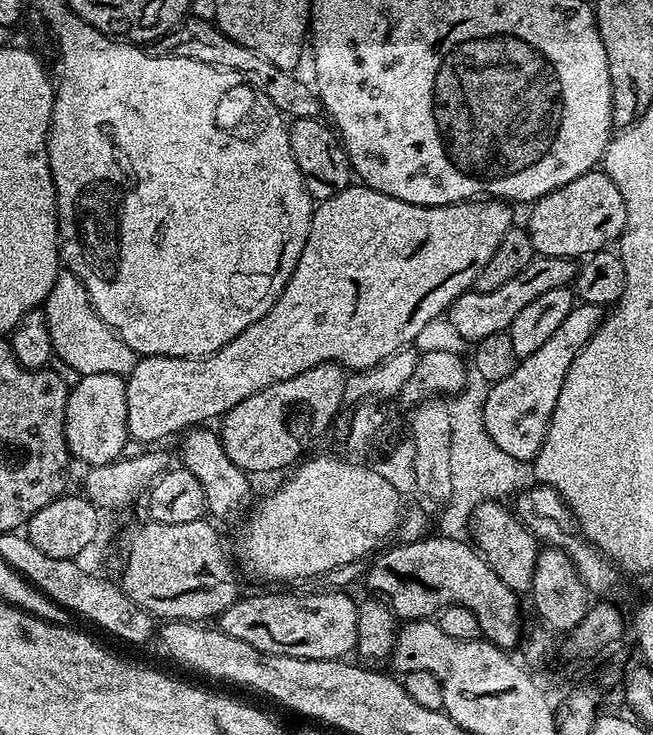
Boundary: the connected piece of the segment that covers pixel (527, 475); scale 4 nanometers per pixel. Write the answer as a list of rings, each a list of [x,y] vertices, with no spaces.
[[[475,372],[469,373],[467,375],[467,380],[462,387],[461,391],[453,395],[453,398],[447,403],[447,418],[449,419],[449,427],[450,427],[450,457],[449,457],[449,463],[450,463],[450,484],[451,484],[451,498],[449,500],[448,505],[445,505],[443,510],[441,511],[441,514],[439,515],[440,524],[437,528],[437,531],[439,532],[439,535],[444,536],[446,538],[452,538],[455,541],[462,541],[466,542],[469,539],[468,534],[468,520],[471,516],[470,509],[473,507],[473,504],[479,503],[481,498],[506,498],[504,496],[510,494],[513,495],[514,493],[517,493],[518,491],[521,491],[524,487],[527,487],[529,485],[530,479],[531,479],[531,465],[527,461],[522,461],[520,459],[516,459],[513,456],[510,456],[510,454],[503,453],[502,450],[499,449],[498,446],[494,445],[494,442],[491,438],[489,438],[488,435],[485,434],[485,423],[482,422],[482,414],[484,413],[484,404],[485,400],[488,397],[488,384],[487,381],[484,381],[480,375],[476,374]]]

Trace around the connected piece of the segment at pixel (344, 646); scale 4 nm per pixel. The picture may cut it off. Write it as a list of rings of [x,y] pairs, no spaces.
[[[319,590],[299,596],[296,592],[268,592],[265,596],[245,595],[235,600],[228,609],[220,613],[218,626],[230,638],[242,638],[242,642],[250,642],[263,652],[273,652],[279,656],[297,656],[302,659],[330,659],[338,660],[347,657],[356,646],[358,634],[357,601],[351,600],[344,590]]]

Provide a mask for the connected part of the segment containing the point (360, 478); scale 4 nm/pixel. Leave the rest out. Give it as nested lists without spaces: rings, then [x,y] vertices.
[[[312,456],[301,459],[299,463],[291,469],[289,480],[284,480],[269,496],[264,496],[252,508],[252,513],[248,516],[248,533],[244,536],[244,549],[240,552],[239,567],[244,567],[245,577],[253,576],[256,580],[304,580],[307,576],[320,578],[326,570],[333,569],[334,566],[341,566],[343,563],[354,562],[366,557],[368,551],[375,546],[379,540],[384,540],[388,535],[397,531],[402,520],[402,509],[400,501],[402,496],[396,492],[394,486],[382,478],[375,467],[367,468],[364,464],[355,464],[352,460],[343,460],[340,456]]]

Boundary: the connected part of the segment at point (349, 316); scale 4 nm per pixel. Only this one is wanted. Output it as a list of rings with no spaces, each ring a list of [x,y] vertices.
[[[356,182],[347,188],[343,188],[338,194],[334,194],[328,200],[319,201],[315,205],[308,237],[304,243],[302,254],[294,266],[292,276],[286,282],[282,294],[270,306],[270,310],[258,322],[246,326],[242,334],[238,334],[226,346],[222,346],[216,352],[208,356],[189,358],[186,356],[141,356],[137,359],[135,366],[126,377],[126,422],[128,423],[128,436],[136,440],[160,440],[163,436],[172,436],[183,433],[189,426],[200,426],[204,420],[215,421],[223,417],[224,413],[230,411],[242,398],[270,386],[274,382],[282,382],[286,378],[294,378],[299,372],[313,368],[316,364],[331,362],[339,364],[345,370],[363,370],[372,368],[376,364],[390,358],[396,352],[403,352],[409,346],[415,345],[422,326],[431,319],[444,316],[448,307],[461,292],[471,289],[476,282],[476,276],[490,262],[494,250],[498,250],[498,242],[502,242],[508,229],[513,227],[512,212],[507,203],[495,198],[473,198],[463,200],[457,204],[443,204],[442,206],[418,206],[410,202],[402,202],[390,194],[382,194],[373,188],[365,188],[363,184]]]

